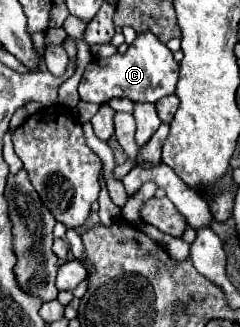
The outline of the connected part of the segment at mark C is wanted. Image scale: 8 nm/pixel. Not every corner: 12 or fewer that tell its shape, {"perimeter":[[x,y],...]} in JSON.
{"perimeter":[[152,35],[124,55],[93,57],[82,101],[156,103],[172,95],[180,65]]}

